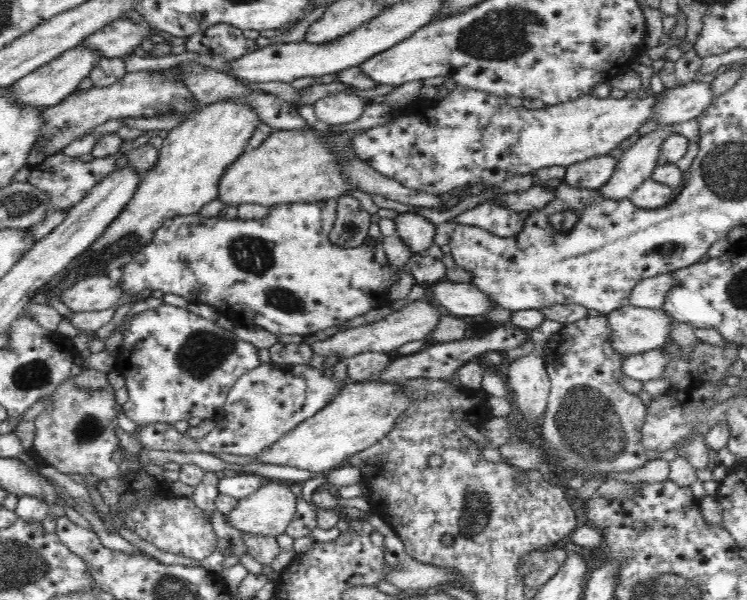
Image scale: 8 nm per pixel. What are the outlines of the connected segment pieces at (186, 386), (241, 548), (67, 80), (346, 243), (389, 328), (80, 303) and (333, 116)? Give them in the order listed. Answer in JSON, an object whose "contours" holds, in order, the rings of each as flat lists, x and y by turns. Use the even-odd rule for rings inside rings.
{"contours":[[[163,303,160,307,136,314,123,332,122,344,115,354,114,368,125,378,129,398,122,410,137,425,174,424,178,420,212,418,222,412,227,394,244,373,260,366,258,349,240,339,233,330,192,314,187,308]],[[216,510,210,520,217,536,216,550,224,556,237,556,242,558,248,554,248,547,242,539,242,531,230,526,225,514]],[[76,46,74,49,67,50,57,56,54,60,50,60,42,67,34,72,27,74,11,84,9,92,16,99,18,104,23,104,28,108,51,107,65,99,70,93,78,90,80,82,83,78,88,78,92,67,99,63,101,56,94,48,86,48,85,46]],[[352,196,337,198,336,205,338,218,329,233,330,241,344,248,360,246,369,236,372,215]],[[421,299,407,304,399,311,393,311,391,315,377,322,361,325,356,328,339,330,334,335,322,341,311,344,313,354,316,356,339,356,341,360,350,358,361,352,384,352,393,354,403,344,413,340,428,339,436,328,441,316,447,314,446,310,430,303,430,300]],[[86,276,64,290,60,305,66,305,72,312,106,310,120,300,122,293,116,276]],[[338,93,321,98,313,105,319,125,344,125,358,120,368,103,355,93]]]}

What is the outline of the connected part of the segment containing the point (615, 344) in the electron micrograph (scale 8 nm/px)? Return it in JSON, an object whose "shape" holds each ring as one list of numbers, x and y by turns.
{"shape":[[627,304,607,314,611,345,620,354,636,354,661,348,670,339,673,318,663,309]]}

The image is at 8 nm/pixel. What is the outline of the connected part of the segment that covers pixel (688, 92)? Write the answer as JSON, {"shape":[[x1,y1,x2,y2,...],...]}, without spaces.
{"shape":[[689,82,662,91,655,100,653,116,658,124,680,124,696,118,716,96,708,83]]}

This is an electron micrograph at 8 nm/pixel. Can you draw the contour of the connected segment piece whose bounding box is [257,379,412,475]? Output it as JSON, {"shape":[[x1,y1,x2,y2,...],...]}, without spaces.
{"shape":[[374,379,344,385,321,411,265,448,257,459,266,464,296,466,314,475,340,468,350,456,370,448,392,432,398,416,412,404,403,384]]}

